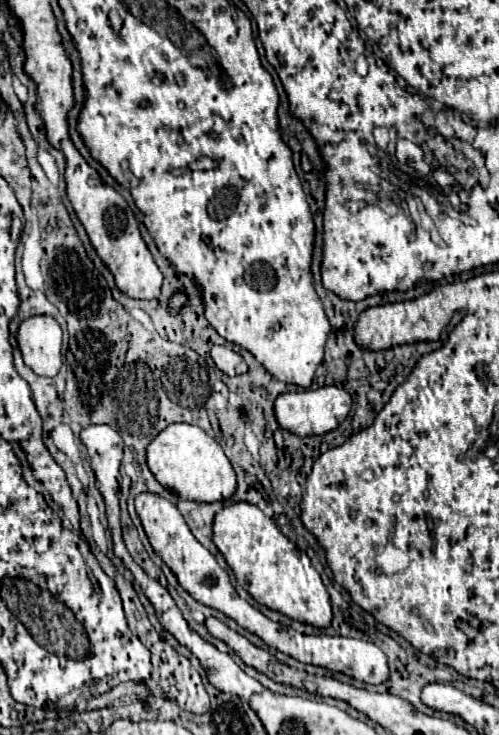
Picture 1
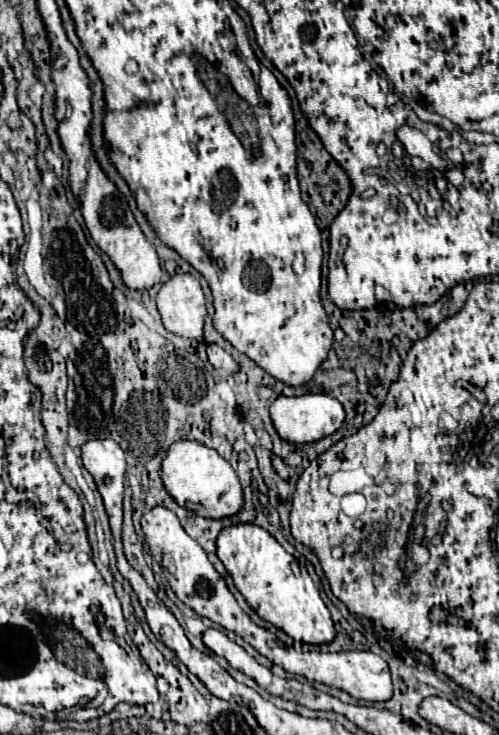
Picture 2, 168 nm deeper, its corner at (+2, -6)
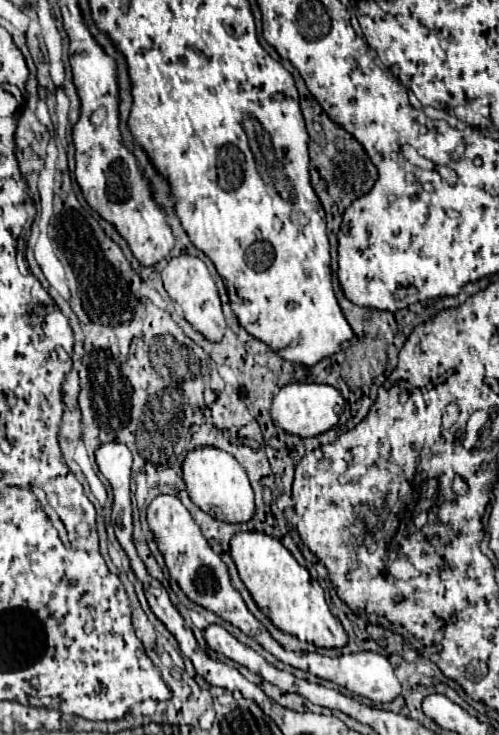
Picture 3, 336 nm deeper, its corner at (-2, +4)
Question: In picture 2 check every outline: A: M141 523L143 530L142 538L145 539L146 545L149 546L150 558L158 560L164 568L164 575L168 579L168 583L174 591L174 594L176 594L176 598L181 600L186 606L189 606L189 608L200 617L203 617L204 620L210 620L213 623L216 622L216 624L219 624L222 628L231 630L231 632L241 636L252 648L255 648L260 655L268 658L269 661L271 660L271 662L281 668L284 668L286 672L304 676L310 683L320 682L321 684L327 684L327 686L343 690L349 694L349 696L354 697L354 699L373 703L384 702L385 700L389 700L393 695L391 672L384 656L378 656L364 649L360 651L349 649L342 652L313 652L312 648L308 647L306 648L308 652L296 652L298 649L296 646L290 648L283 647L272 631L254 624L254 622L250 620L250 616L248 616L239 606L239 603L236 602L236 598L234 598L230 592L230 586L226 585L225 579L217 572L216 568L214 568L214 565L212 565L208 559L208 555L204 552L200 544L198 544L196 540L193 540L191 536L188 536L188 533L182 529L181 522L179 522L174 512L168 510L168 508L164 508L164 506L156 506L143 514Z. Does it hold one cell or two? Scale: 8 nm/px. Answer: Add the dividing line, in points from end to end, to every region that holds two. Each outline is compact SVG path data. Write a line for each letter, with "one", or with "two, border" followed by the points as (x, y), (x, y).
A: one

